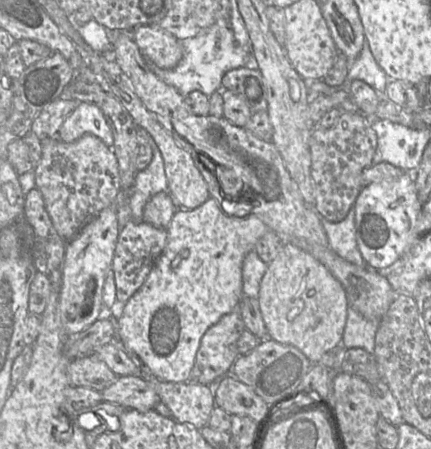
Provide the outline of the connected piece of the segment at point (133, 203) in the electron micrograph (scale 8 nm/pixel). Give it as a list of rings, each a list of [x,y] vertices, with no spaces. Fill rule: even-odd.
[[[140,128],[141,143],[151,146],[153,158],[144,170],[137,172],[132,188],[122,193],[121,199],[116,203],[119,233],[128,221],[142,222],[144,207],[148,200],[159,192],[169,190],[161,151],[153,137]]]

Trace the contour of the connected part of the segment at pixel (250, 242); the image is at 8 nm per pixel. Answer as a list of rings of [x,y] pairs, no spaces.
[[[213,197],[193,210],[178,208],[167,228],[166,246],[142,287],[117,310],[106,311],[116,324],[126,353],[133,352],[146,370],[160,380],[189,381],[201,338],[222,316],[237,309],[243,296],[243,260],[268,231],[272,230],[256,217],[227,216]]]

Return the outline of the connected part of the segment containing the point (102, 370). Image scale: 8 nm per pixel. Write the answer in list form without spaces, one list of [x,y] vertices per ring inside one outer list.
[[[95,355],[72,359],[68,366],[70,385],[83,386],[99,392],[111,385],[118,376]]]

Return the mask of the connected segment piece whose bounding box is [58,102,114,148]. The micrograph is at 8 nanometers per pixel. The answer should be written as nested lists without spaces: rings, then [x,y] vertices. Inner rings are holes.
[[[80,102],[60,127],[58,138],[71,143],[86,133],[98,137],[110,148],[114,144],[112,130],[100,107],[94,103]]]

